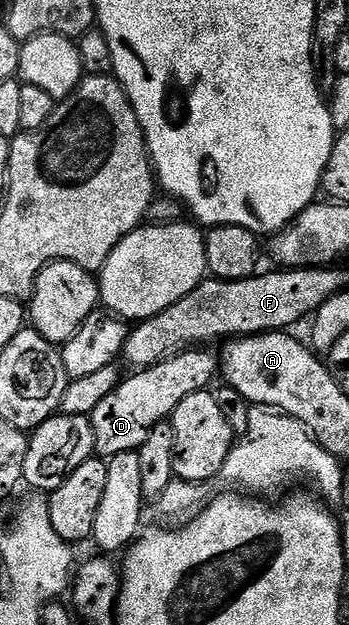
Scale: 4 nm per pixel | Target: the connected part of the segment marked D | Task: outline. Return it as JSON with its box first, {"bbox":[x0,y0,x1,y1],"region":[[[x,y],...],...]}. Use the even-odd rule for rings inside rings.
{"bbox":[91,349,218,457],"region":[[[189,349],[180,354],[170,357],[164,363],[153,367],[146,367],[132,373],[132,376],[121,378],[120,383],[109,395],[98,404],[91,415],[92,428],[94,429],[95,454],[100,457],[111,457],[127,451],[139,451],[140,446],[150,437],[150,433],[165,421],[171,420],[174,409],[182,405],[186,397],[195,391],[203,391],[213,386],[212,378],[218,375],[218,359],[215,354],[211,355],[208,349]]]}

